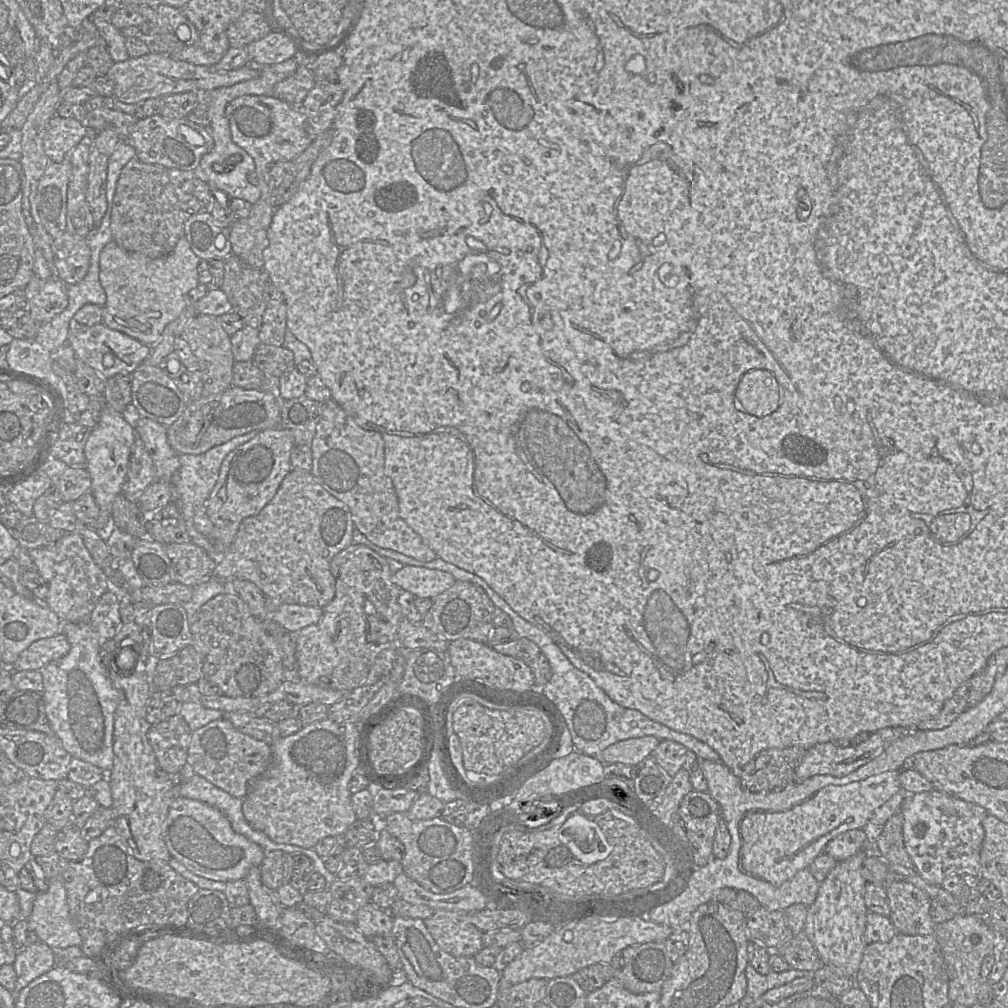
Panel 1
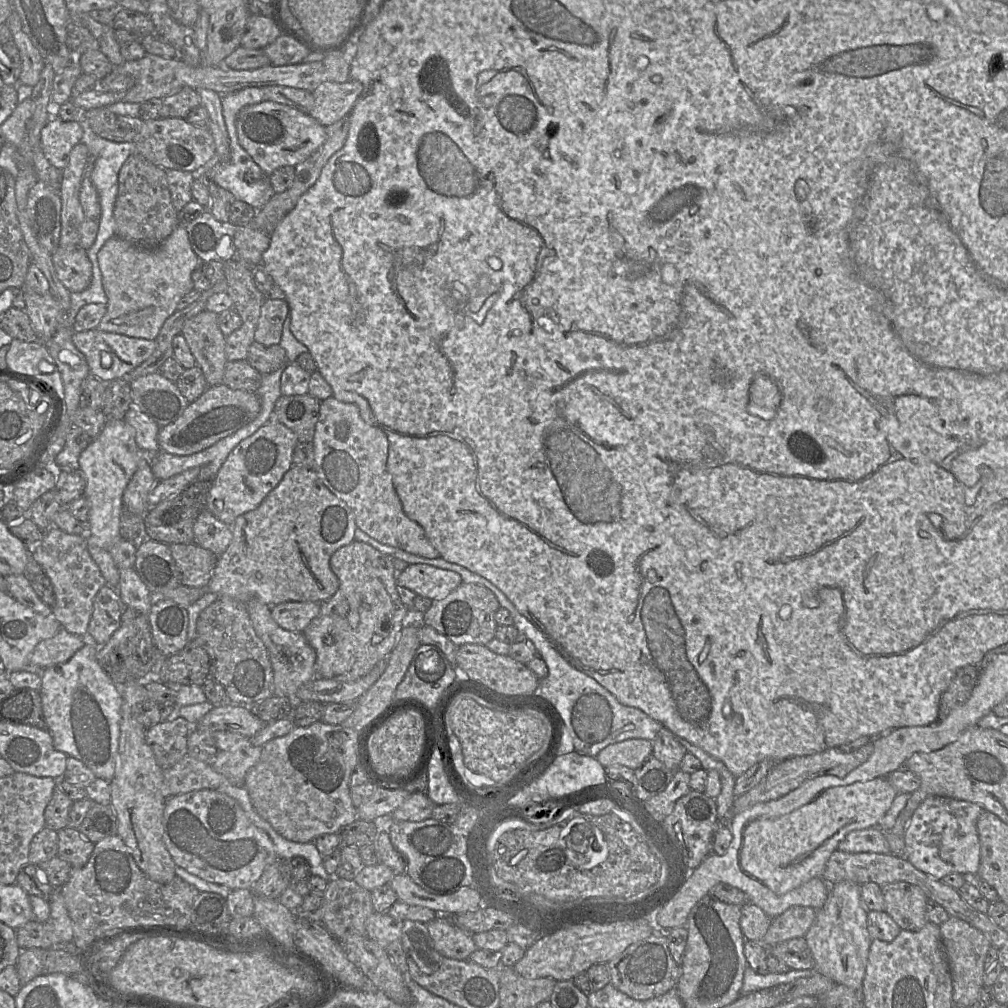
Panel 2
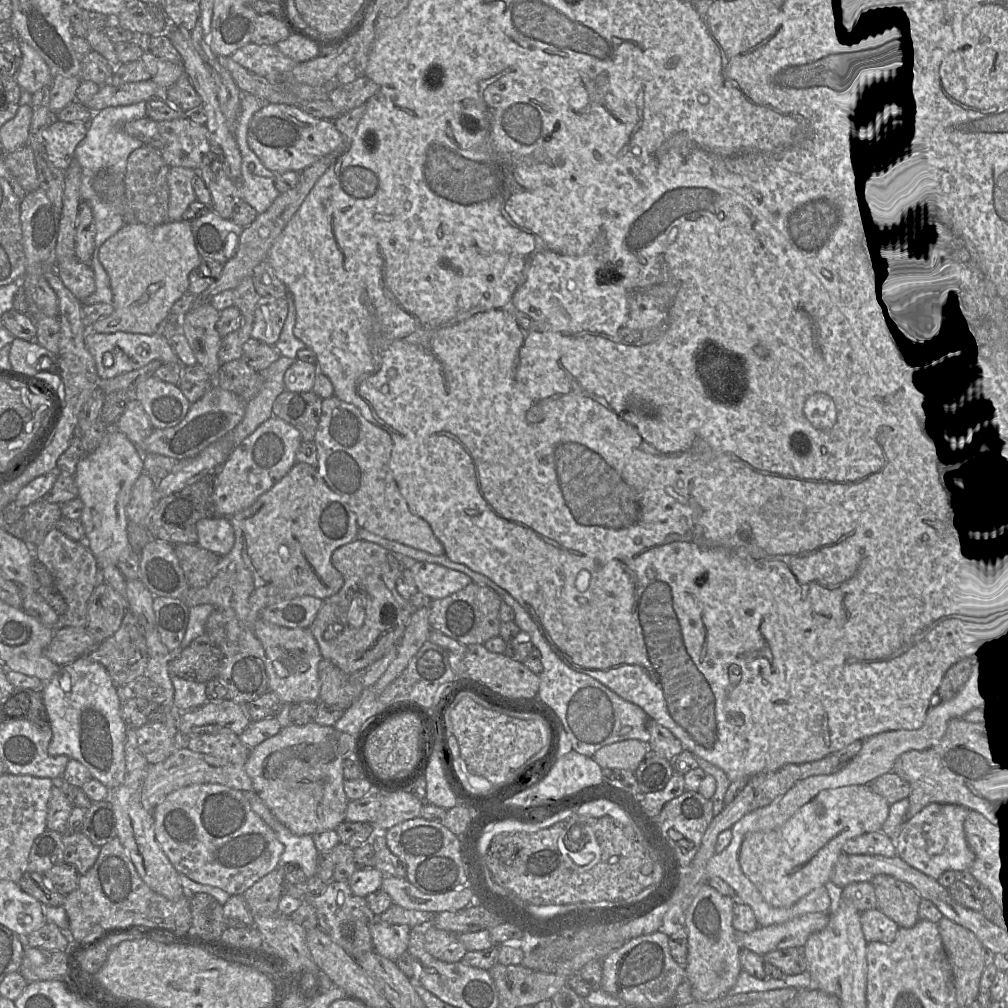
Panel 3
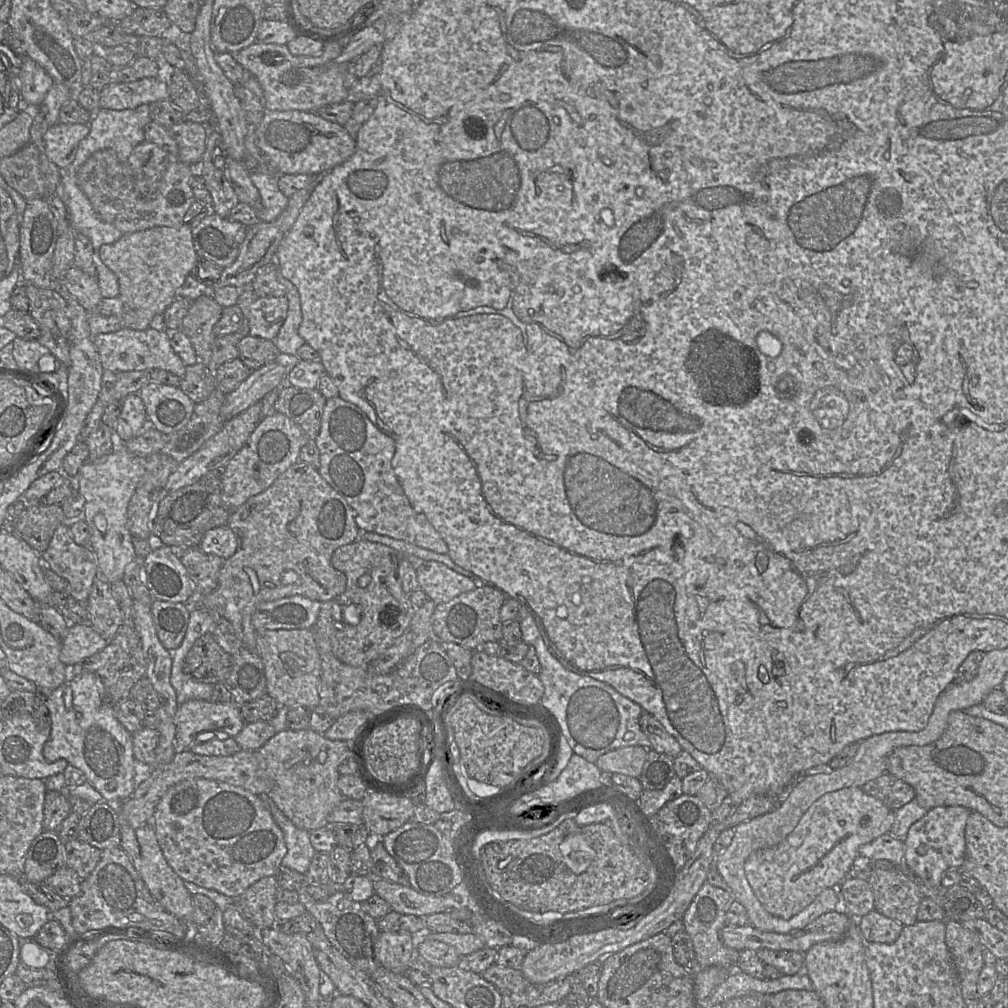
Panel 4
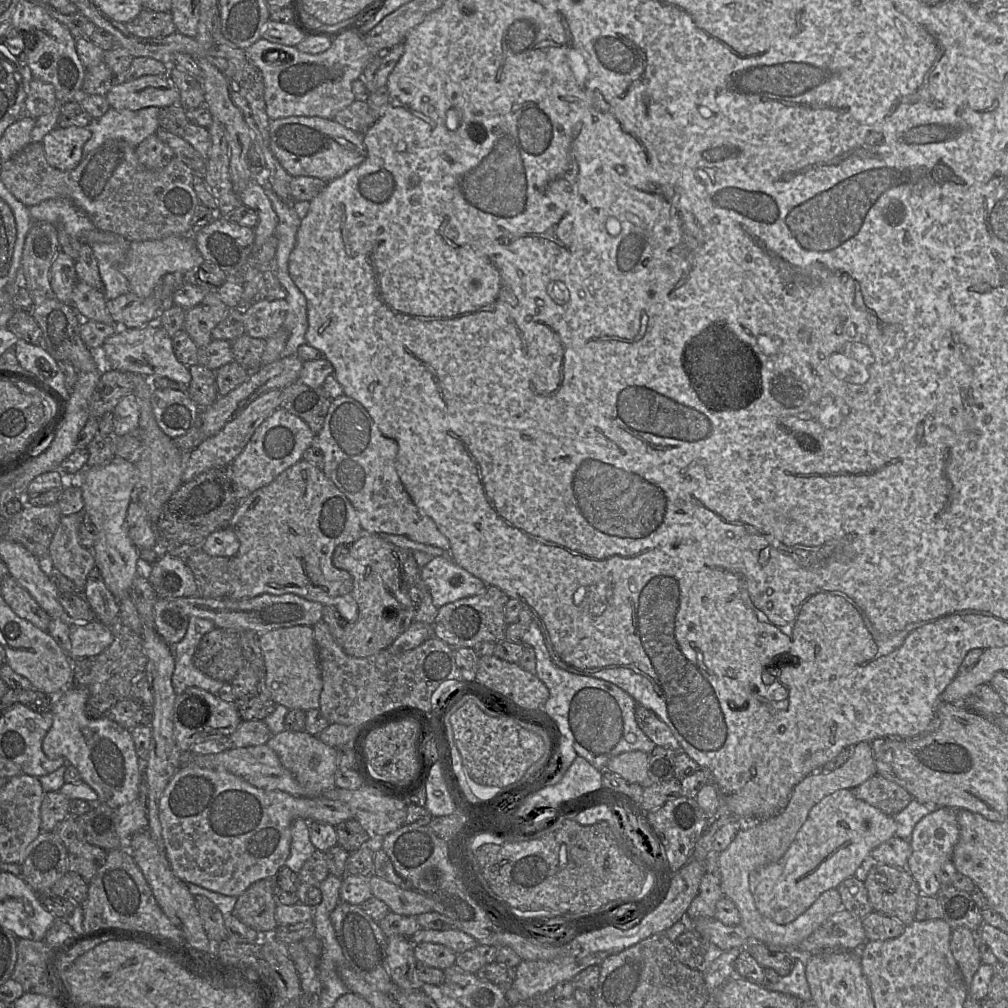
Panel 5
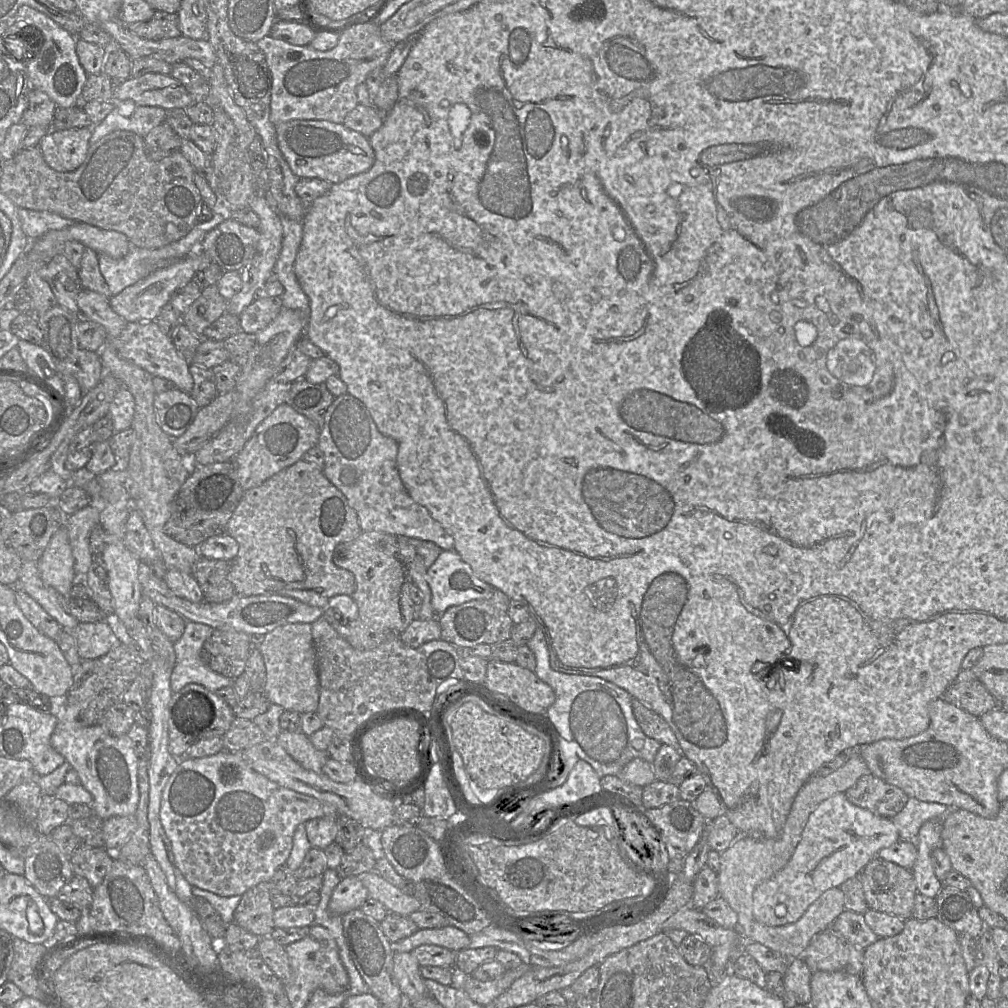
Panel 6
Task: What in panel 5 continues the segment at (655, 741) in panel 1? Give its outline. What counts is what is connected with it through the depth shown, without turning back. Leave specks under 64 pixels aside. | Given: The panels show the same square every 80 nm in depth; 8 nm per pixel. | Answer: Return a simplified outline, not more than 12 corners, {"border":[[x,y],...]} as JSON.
{"border":[[638,750],[609,760],[606,770],[644,784],[648,754]]}

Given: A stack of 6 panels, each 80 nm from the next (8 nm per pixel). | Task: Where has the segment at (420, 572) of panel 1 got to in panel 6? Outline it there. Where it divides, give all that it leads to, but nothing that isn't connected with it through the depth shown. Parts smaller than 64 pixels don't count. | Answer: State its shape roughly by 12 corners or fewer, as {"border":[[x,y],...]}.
{"border":[[454,550],[426,571],[436,615],[494,589]]}

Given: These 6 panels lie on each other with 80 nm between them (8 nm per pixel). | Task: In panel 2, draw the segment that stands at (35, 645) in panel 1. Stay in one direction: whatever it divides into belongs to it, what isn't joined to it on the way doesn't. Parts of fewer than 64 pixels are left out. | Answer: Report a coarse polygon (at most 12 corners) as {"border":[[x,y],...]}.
{"border":[[60,629],[38,643],[30,661],[45,669],[67,662],[85,637]]}

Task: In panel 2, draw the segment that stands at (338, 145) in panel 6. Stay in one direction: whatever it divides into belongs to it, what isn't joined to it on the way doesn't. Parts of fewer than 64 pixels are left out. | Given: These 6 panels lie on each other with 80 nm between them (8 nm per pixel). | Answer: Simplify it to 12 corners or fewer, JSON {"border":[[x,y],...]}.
{"border":[[269,100],[242,108],[240,145],[268,176],[326,140],[309,114]]}

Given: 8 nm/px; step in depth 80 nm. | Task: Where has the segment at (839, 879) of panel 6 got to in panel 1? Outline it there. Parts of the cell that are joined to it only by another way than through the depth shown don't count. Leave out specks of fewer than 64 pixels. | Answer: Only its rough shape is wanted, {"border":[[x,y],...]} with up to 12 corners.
{"border":[[900,770],[741,820],[741,870],[779,887],[866,828]]}

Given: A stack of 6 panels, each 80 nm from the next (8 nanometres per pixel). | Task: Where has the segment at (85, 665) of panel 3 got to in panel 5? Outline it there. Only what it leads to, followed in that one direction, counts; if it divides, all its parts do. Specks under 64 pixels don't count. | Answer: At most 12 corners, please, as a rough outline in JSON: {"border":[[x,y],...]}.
{"border":[[89,690],[56,696],[42,749],[64,757],[98,802],[139,796],[130,730],[89,718]]}

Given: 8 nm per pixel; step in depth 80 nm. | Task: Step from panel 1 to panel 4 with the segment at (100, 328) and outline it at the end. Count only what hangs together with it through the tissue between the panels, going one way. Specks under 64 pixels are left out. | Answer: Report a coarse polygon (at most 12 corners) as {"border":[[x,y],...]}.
{"border":[[162,324],[92,338],[104,370],[161,369],[186,365]]}

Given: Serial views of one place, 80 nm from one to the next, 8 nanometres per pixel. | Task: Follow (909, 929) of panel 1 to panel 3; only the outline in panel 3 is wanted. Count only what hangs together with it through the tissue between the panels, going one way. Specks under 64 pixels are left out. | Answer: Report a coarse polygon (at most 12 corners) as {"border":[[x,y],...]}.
{"border":[[892,876],[871,884],[877,908],[901,928],[919,919],[919,893]]}

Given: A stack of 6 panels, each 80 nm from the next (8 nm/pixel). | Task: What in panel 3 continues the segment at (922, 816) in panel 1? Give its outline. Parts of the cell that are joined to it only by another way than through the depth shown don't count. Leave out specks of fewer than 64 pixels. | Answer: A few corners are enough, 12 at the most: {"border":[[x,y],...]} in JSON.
{"border":[[931,803],[903,823],[897,855],[935,880],[968,871],[964,822],[976,810]]}

